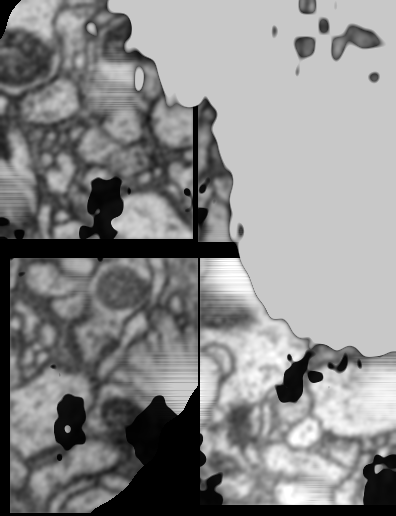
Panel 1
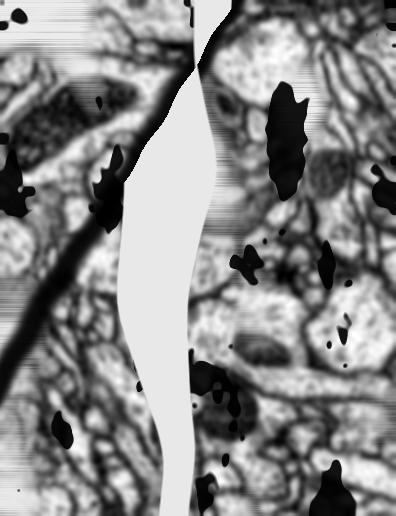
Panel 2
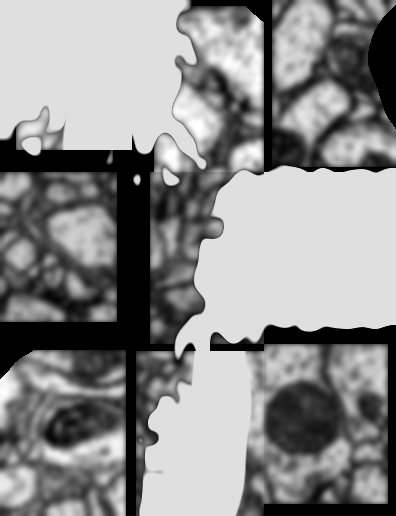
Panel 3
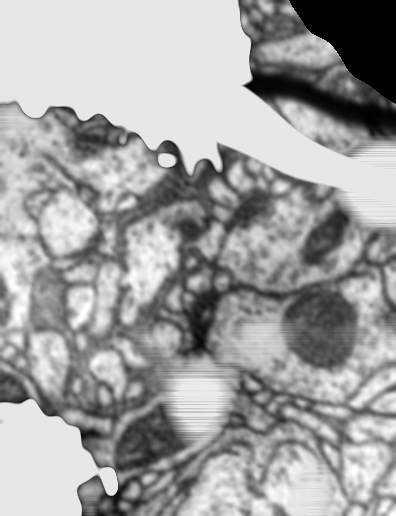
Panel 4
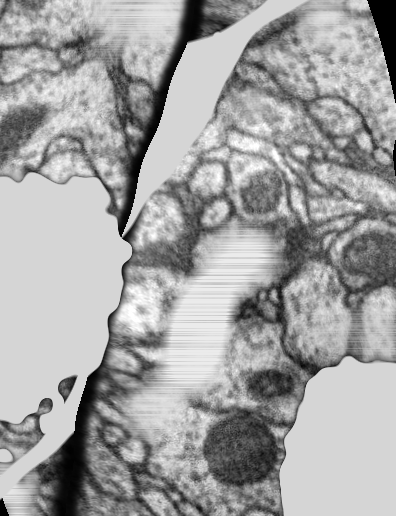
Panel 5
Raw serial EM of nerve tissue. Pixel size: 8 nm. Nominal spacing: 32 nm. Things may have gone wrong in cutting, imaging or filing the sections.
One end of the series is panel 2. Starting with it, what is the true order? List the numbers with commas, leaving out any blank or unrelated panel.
2, 1, 5, 3, 4

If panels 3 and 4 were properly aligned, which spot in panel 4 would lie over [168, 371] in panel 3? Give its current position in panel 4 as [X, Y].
[88, 194]

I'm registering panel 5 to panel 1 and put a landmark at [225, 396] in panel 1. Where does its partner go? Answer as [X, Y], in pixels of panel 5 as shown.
[100, 164]

